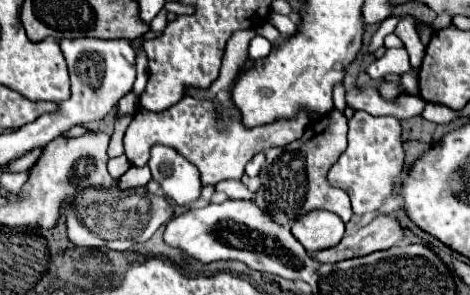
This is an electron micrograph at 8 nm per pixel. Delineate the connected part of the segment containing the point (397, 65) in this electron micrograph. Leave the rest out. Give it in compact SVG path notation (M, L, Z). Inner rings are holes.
M390 48L380 60L374 60L366 68L366 74L374 80L382 80L384 74L404 74L408 70L410 70L410 62L406 48Z

